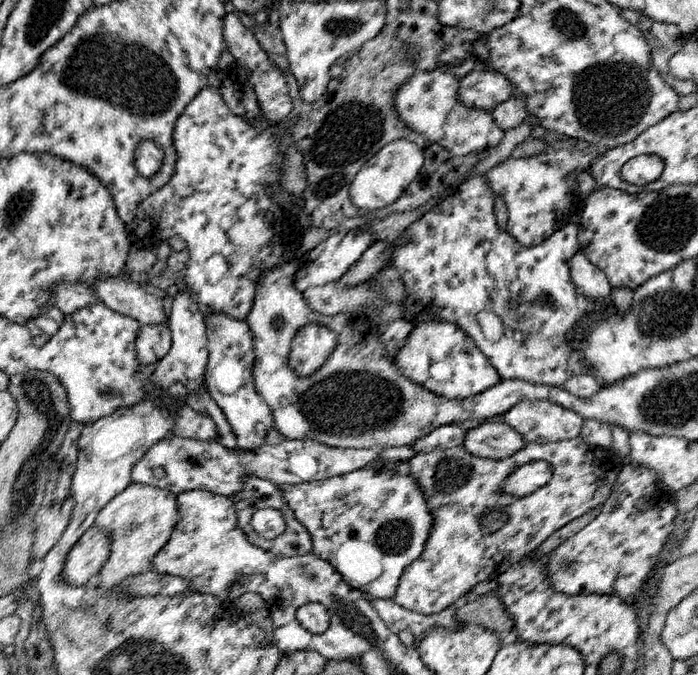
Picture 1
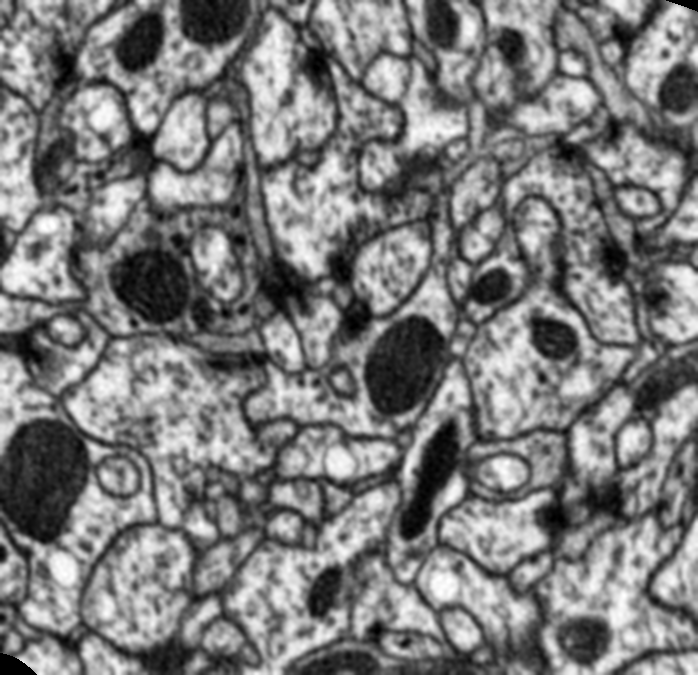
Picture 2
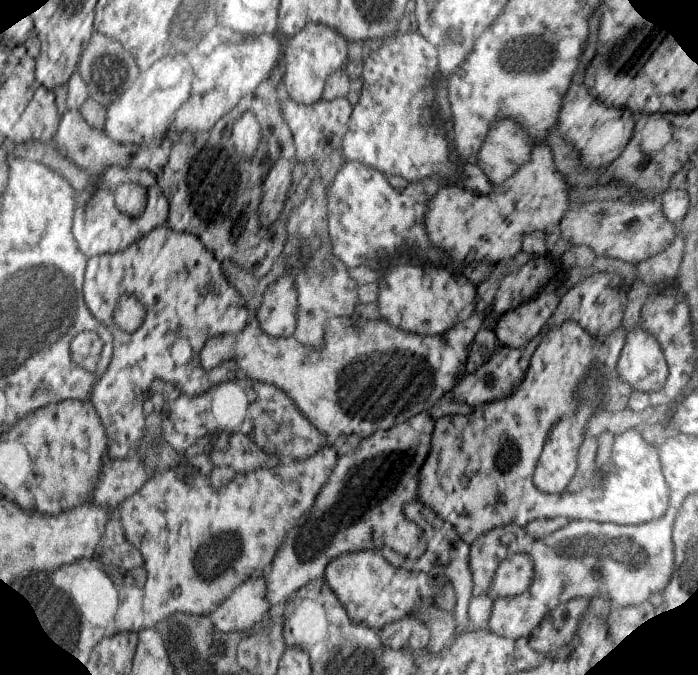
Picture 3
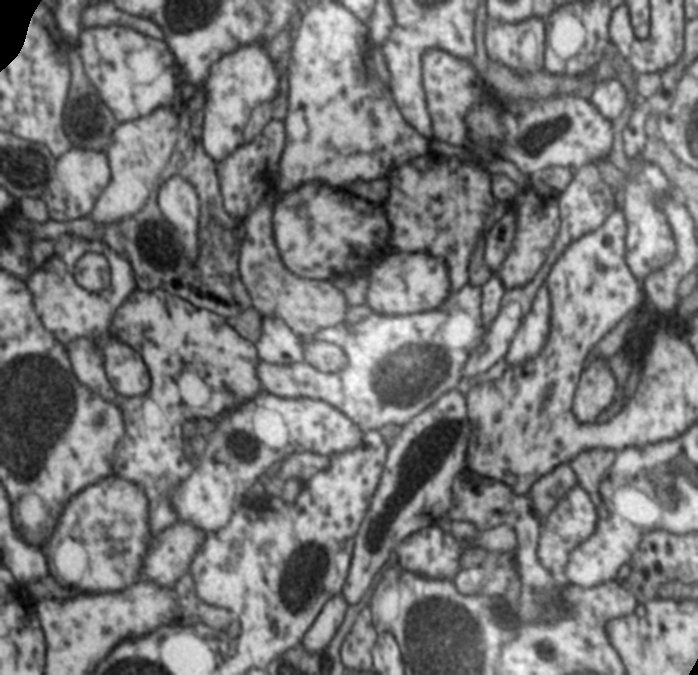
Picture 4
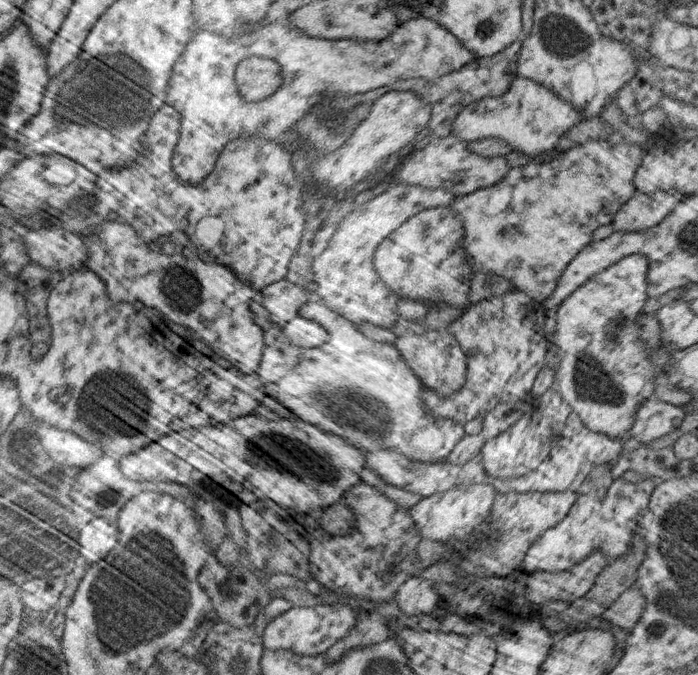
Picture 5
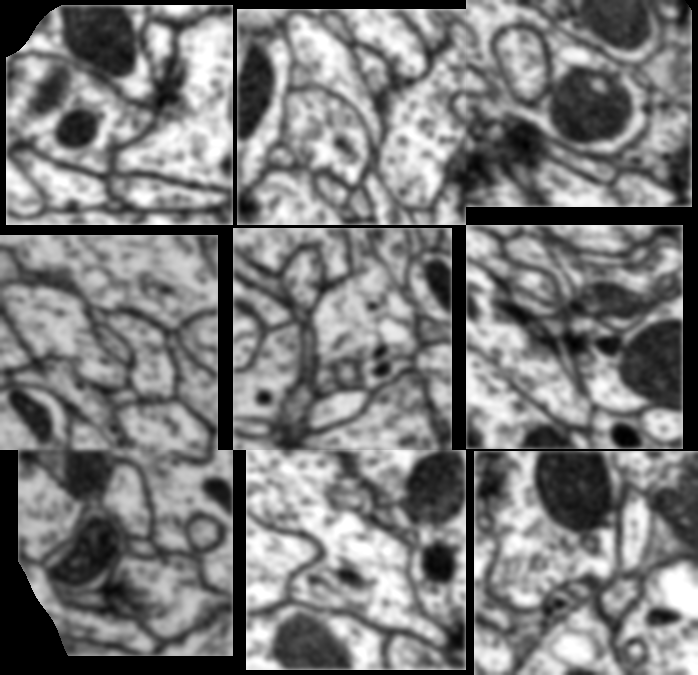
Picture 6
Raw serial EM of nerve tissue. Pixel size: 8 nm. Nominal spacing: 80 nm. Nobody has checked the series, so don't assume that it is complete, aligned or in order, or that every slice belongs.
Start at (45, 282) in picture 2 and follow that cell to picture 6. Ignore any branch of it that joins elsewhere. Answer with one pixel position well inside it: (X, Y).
(126, 494)

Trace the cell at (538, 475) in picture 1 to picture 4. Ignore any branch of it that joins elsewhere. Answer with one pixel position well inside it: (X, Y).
(523, 428)

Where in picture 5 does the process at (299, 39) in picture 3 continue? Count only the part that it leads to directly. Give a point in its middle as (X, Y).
(530, 117)

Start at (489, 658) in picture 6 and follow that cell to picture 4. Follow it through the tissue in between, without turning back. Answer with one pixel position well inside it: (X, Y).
(172, 553)

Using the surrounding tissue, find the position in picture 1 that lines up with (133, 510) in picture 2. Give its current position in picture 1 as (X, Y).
(122, 180)

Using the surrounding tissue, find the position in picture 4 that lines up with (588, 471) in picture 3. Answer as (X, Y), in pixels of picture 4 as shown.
(630, 386)

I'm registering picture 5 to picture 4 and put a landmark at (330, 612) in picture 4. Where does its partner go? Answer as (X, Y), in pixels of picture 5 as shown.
(102, 450)

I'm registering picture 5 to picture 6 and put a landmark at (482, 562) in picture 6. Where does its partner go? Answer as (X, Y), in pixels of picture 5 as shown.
(109, 286)

